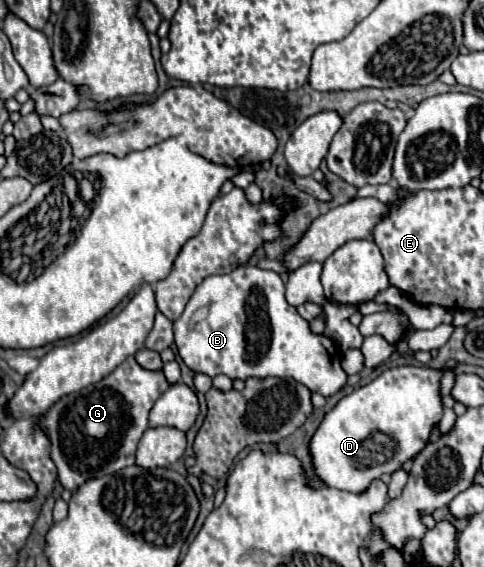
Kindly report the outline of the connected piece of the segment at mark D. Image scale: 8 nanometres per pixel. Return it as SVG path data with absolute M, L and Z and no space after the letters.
M445 363L441 369L401 365L395 369L383 371L369 385L363 385L363 387L355 389L351 395L345 395L323 417L321 425L317 427L317 431L309 443L315 471L323 479L323 483L329 487L335 487L335 489L359 493L375 477L381 477L383 473L399 471L409 459L413 459L417 453L421 453L425 449L425 445L429 443L433 427L437 427L443 419L441 377L443 377L445 369L449 369L449 363Z

